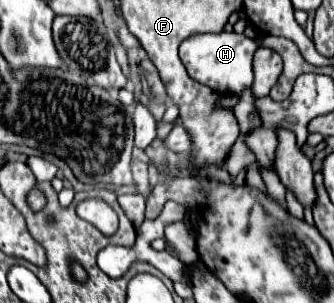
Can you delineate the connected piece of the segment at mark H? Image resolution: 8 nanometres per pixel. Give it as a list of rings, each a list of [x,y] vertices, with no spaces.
[[[221,32],[221,34],[197,34],[187,38],[179,48],[179,58],[185,64],[189,76],[219,94],[241,94],[253,82],[253,54],[257,50],[255,40],[235,34],[235,32]]]

